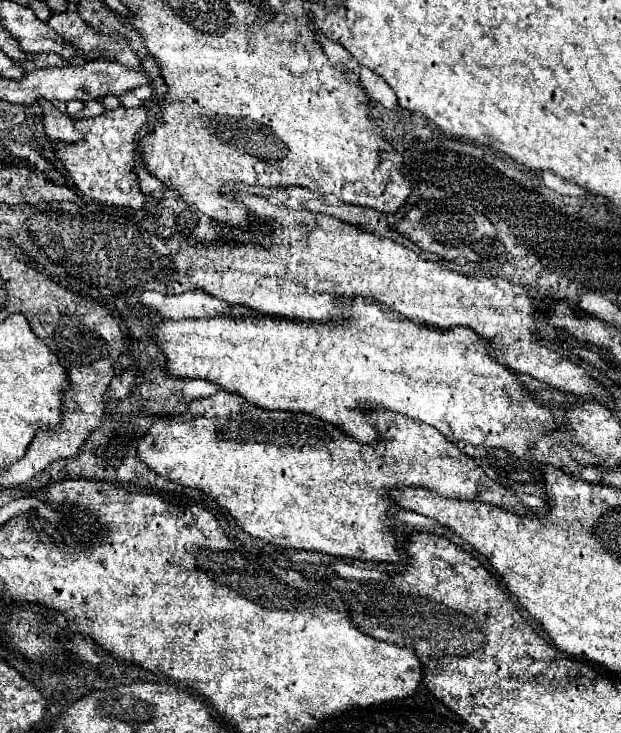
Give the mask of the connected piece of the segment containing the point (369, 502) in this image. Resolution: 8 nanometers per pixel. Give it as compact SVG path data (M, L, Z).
M216 393L206 399L194 399L186 411L164 417L154 423L137 444L138 459L156 475L172 483L198 489L222 505L242 531L252 537L270 541L278 547L322 551L334 557L354 557L360 561L398 563L400 553L396 539L386 523L394 503L388 497L392 487L426 487L442 497L482 501L502 509L526 515L526 505L510 491L492 481L468 455L452 445L438 429L404 417L396 411L376 407L365 409L367 420L376 427L380 441L376 447L362 445L330 423L308 417L304 413L264 411L248 405L234 393Z

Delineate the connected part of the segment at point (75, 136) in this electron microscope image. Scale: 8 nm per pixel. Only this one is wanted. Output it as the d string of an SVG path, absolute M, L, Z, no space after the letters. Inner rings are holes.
M38 99L44 111L44 129L52 141L78 141L82 135L74 129L74 123L68 115L60 113L50 101Z

